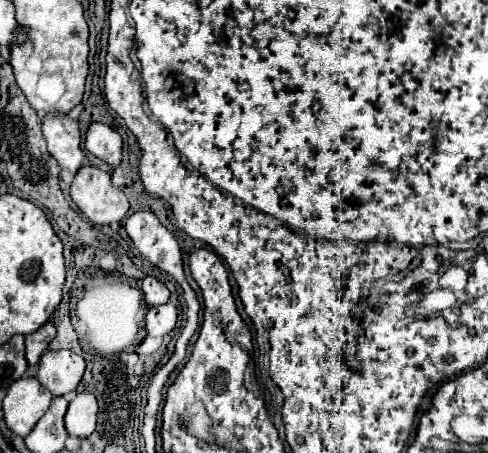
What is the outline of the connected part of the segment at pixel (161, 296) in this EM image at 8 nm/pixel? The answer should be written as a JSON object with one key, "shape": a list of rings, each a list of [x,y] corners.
{"shape":[[[146,276],[140,284],[140,290],[144,292],[144,300],[150,306],[160,306],[160,304],[168,302],[168,296],[170,296],[168,288],[154,276]]]}

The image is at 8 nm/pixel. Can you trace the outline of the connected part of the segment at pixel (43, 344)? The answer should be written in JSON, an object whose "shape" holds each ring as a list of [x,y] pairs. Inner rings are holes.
{"shape":[[[48,320],[42,328],[38,328],[34,334],[26,336],[26,360],[30,366],[34,366],[42,352],[48,348],[48,344],[52,342],[52,338],[56,336],[56,326],[52,320]]]}

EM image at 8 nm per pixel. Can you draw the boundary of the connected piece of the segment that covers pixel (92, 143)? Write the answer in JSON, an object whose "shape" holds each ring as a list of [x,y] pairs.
{"shape":[[[90,122],[86,130],[86,150],[116,168],[122,158],[122,138],[110,126]]]}

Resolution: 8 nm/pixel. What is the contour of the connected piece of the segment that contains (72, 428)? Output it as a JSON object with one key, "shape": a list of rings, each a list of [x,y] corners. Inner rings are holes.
{"shape":[[[78,392],[70,398],[66,412],[66,430],[70,436],[90,436],[96,428],[98,402],[90,392]]]}

